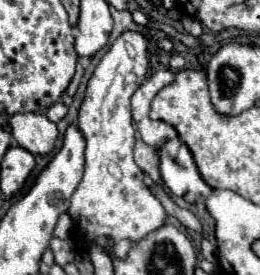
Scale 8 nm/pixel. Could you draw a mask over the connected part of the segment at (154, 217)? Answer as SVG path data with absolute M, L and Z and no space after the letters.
M125 31L95 67L79 109L79 129L87 139L85 175L71 197L67 213L81 241L99 245L113 259L125 259L139 239L163 227L167 219L163 205L143 183L143 171L133 161L135 125L131 119L131 95L143 83L147 69L147 39L141 33Z

